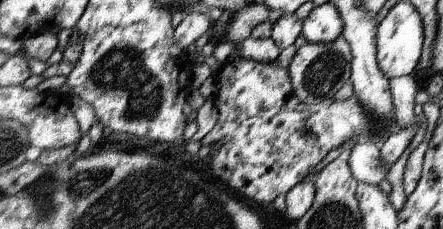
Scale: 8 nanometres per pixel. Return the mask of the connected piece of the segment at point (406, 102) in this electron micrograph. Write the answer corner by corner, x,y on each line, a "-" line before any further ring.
410,74
390,79
389,84
396,129
406,129
418,121
413,109
416,95
423,86
423,82
416,74

